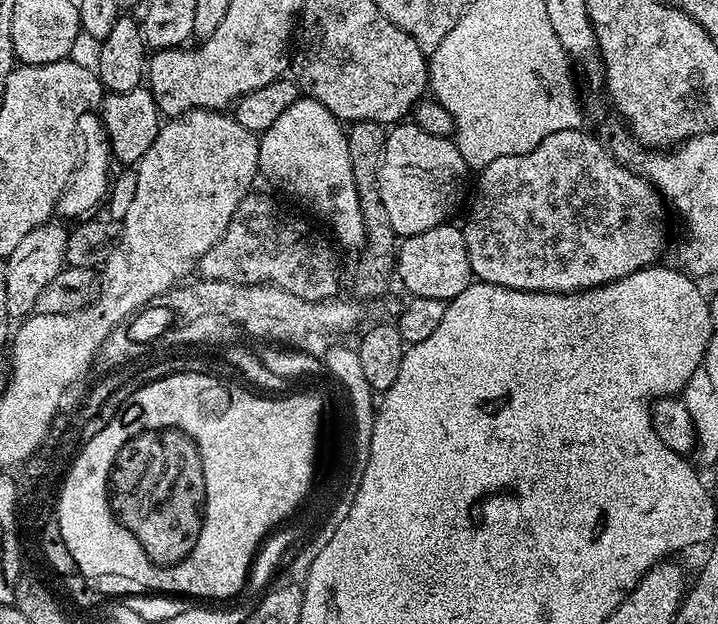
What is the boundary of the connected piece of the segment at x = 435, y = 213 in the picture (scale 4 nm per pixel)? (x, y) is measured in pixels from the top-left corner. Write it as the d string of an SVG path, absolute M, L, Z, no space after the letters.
M400 122L388 132L384 157L380 167L380 193L382 206L390 217L390 226L397 237L420 236L422 230L441 227L456 212L464 196L464 179L470 175L468 163L462 158L455 143L449 137L426 134L415 122Z

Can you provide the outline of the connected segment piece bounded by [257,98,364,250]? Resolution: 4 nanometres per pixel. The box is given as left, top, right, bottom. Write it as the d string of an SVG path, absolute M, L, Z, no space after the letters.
M307 98L296 100L294 106L284 111L274 126L267 128L259 137L258 172L282 191L297 196L314 215L321 216L332 227L331 235L341 249L359 250L364 246L364 219L358 190L346 184L344 188L339 166L332 164L330 153L324 152L324 120L326 113L322 102Z

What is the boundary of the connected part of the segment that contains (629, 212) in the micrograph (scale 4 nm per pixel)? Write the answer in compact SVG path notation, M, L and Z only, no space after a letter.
M571 128L570 130L558 130L558 134L550 134L550 138L542 138L542 142L538 142L538 146L534 150L530 150L526 154L521 156L507 156L506 158L498 158L494 162L490 162L490 166L479 169L478 176L480 181L476 184L476 193L472 196L472 205L468 208L468 217L465 218L464 224L462 223L462 235L466 238L466 254L468 255L468 266L471 275L475 277L477 281L486 284L502 284L505 283L506 278L504 276L600 276L596 278L615 278L617 276L629 276L638 271L639 268L650 268L657 263L656 260L664 252L664 239L667 238L668 232L664 229L664 208L666 212L666 201L661 196L658 189L653 186L647 178L639 176L637 172L631 172L625 166L620 164L613 158L611 152L607 147L595 135L591 136L590 133L584 132L580 128Z

